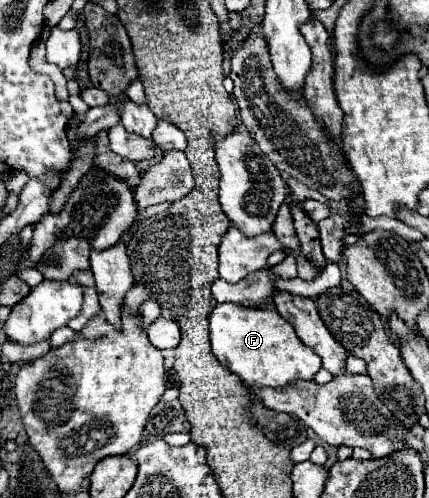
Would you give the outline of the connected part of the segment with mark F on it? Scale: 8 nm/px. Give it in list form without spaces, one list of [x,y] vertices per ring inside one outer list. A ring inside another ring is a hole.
[[[219,303],[209,315],[209,331],[213,355],[247,387],[281,389],[299,379],[313,379],[321,369],[321,357],[301,343],[293,327],[275,309]]]

